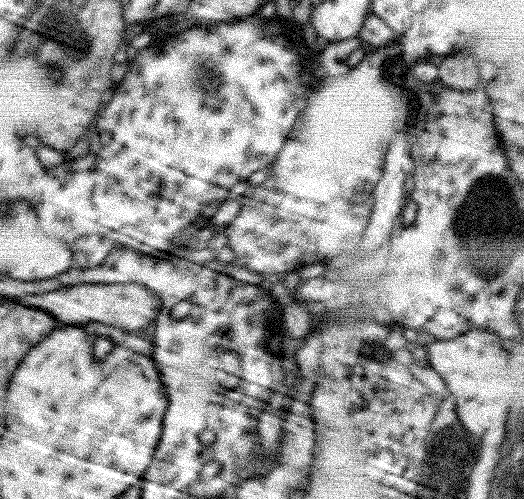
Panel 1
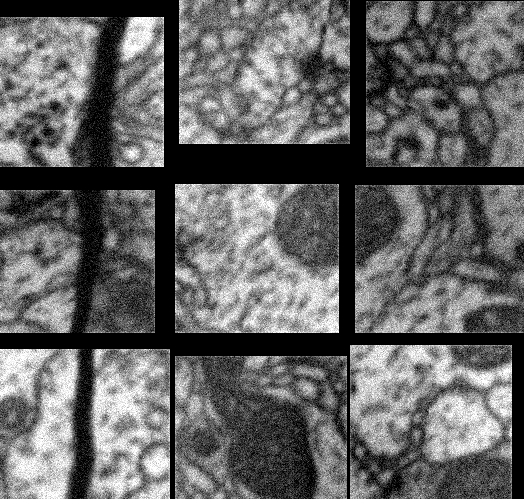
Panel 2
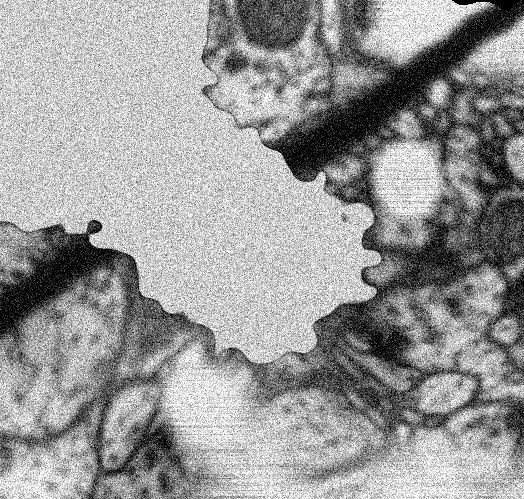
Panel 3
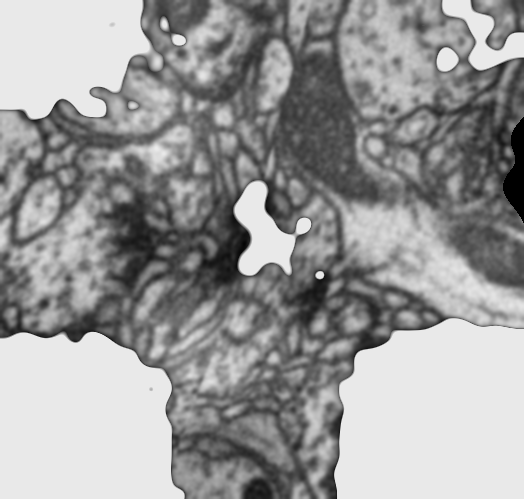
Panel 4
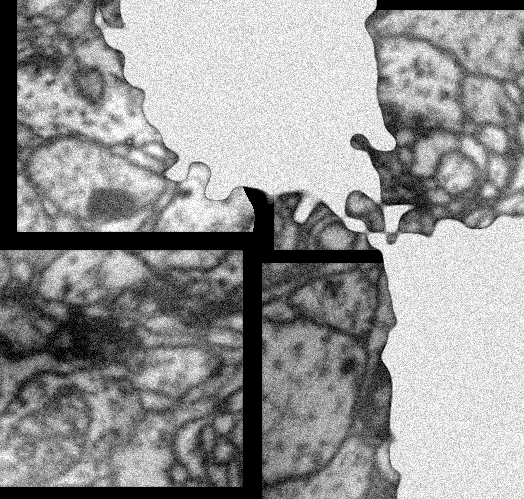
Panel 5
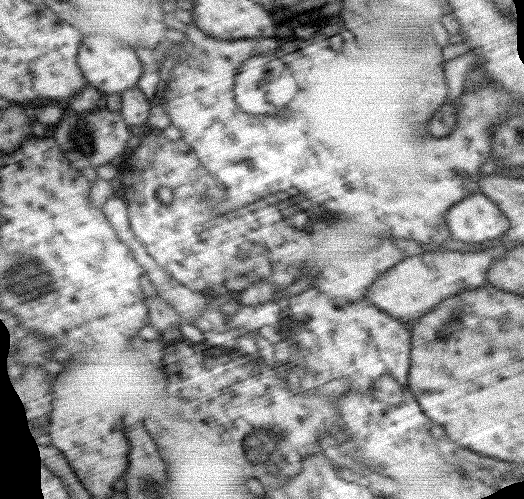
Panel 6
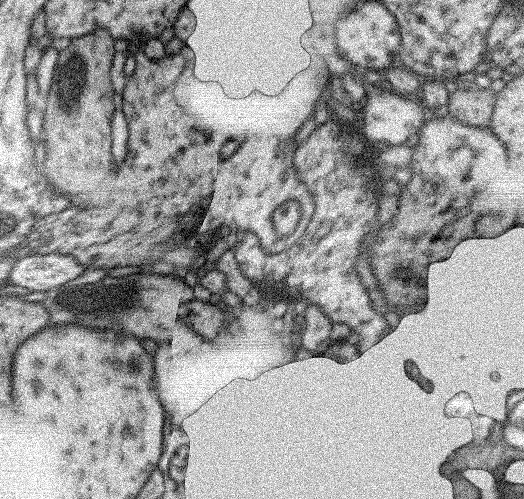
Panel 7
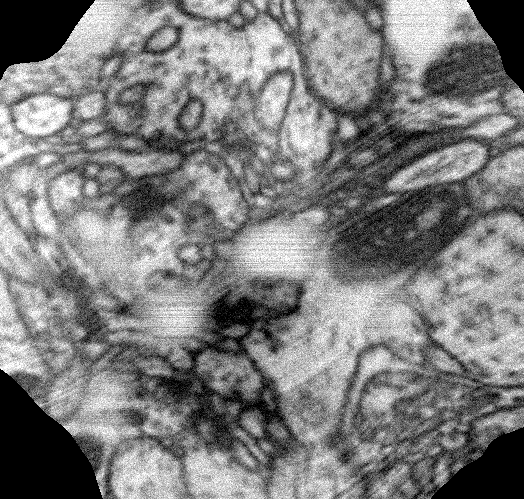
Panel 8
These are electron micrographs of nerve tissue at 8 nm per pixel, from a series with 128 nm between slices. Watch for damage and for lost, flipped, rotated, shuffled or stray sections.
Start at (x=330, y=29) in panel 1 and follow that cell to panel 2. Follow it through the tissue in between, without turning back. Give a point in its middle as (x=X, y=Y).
(x=388, y=18)

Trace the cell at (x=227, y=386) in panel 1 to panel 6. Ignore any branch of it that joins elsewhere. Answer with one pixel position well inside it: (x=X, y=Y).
(x=224, y=417)

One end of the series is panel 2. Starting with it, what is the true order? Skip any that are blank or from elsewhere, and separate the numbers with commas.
2, 3, 4, 8, 5, 7, 6, 1

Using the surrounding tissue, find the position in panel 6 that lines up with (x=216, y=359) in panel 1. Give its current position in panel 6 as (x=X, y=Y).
(x=349, y=363)

